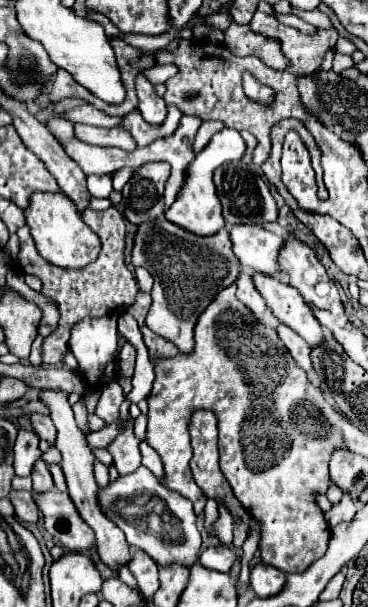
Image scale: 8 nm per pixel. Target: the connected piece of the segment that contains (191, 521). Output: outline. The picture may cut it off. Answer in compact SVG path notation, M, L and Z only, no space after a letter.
M139 466L135 474L121 476L105 490L99 490L99 502L101 510L105 510L105 514L125 532L127 542L143 548L159 566L181 564L191 568L199 560L201 534L195 524L197 518L191 502L177 492L165 490L149 468Z

